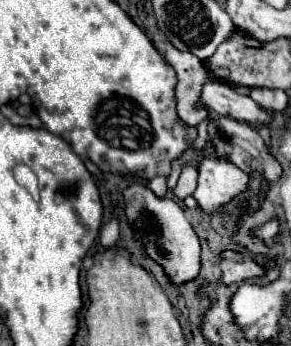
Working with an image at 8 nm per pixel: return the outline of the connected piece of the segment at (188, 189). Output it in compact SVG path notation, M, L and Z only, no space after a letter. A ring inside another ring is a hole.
M186 163L186 165L182 167L180 181L178 181L176 189L174 189L174 195L176 195L178 199L182 199L182 201L184 201L186 197L190 197L190 195L194 193L194 189L196 189L196 177L198 177L196 167L192 167L192 163Z

